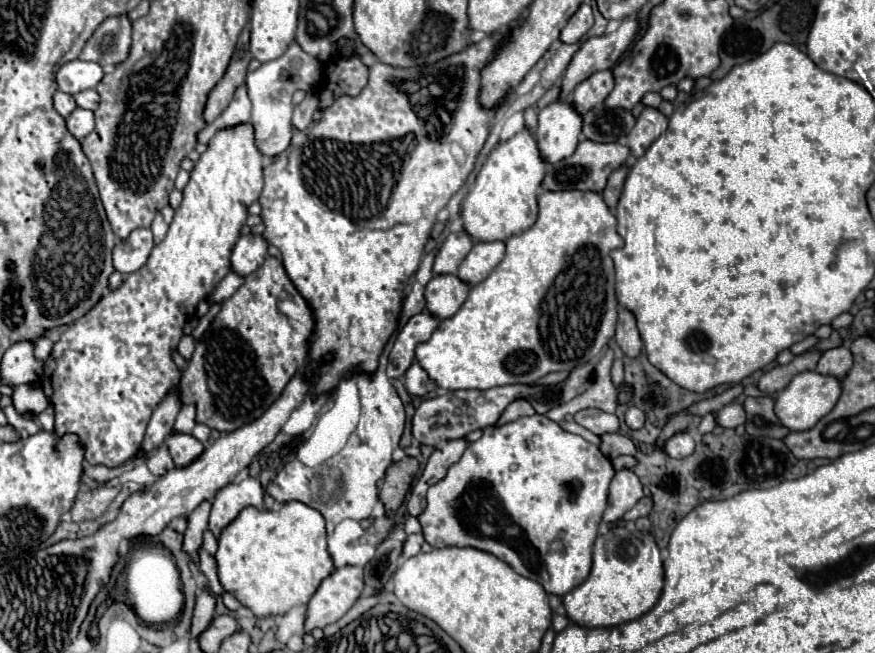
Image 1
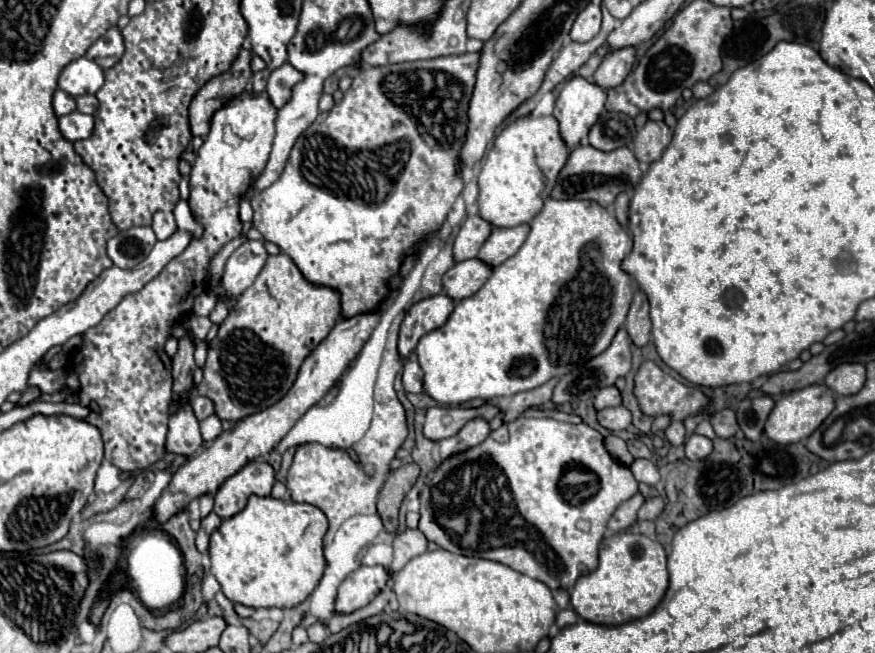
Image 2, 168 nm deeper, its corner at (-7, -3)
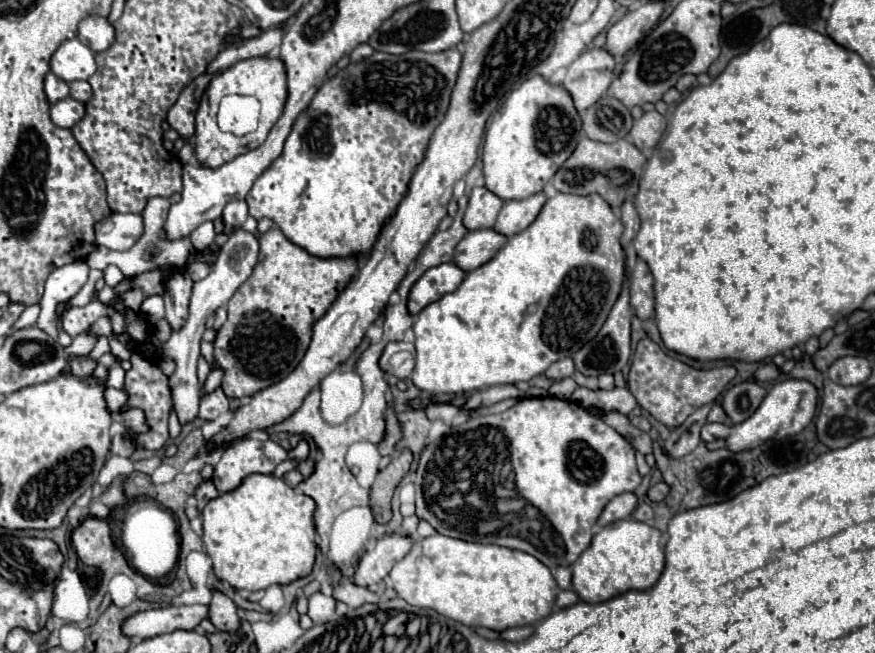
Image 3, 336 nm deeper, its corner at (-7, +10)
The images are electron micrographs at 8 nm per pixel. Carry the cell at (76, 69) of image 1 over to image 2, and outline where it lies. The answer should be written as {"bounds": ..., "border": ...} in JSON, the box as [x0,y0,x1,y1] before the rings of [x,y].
{"bounds":[58,56,104,96],"border":[[[84,56],[72,60],[60,72],[60,78],[58,78],[58,88],[70,96],[96,94],[102,88],[102,84],[104,84],[102,68]]]}

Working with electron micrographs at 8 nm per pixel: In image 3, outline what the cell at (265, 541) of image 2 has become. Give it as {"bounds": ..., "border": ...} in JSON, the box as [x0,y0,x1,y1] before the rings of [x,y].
{"bounds":[202,473,316,591],"border":[[[260,473],[248,475],[238,489],[218,495],[202,511],[202,521],[204,521],[202,539],[206,553],[214,563],[216,577],[228,581],[234,589],[258,591],[270,585],[288,585],[296,579],[310,575],[316,557],[314,513],[316,513],[314,499],[310,499],[304,493],[298,493],[282,479]]]}

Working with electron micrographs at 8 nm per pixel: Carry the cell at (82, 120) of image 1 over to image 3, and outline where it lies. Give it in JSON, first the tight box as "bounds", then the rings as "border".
{"bounds":[50,97,86,129],"border":[[[66,97],[66,99],[62,99],[62,101],[58,101],[58,103],[54,103],[54,105],[50,107],[50,117],[52,117],[52,121],[54,121],[58,127],[66,127],[66,129],[70,129],[70,127],[74,127],[76,123],[80,123],[82,117],[84,117],[84,113],[86,113],[84,103],[76,101],[76,99],[72,99],[72,97]]]}

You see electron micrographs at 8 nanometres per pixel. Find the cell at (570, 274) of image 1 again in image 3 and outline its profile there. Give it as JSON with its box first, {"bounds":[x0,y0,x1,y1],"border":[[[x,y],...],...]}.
{"bounds":[412,193,626,393],"border":[[[556,193],[550,197],[544,207],[540,209],[536,221],[524,229],[522,233],[516,233],[508,237],[506,245],[482,267],[466,273],[462,285],[454,291],[444,295],[440,301],[430,303],[424,307],[414,323],[414,335],[416,335],[416,367],[412,373],[412,383],[426,391],[426,393],[472,393],[482,387],[492,387],[492,385],[502,385],[502,383],[516,383],[516,381],[528,381],[536,375],[542,375],[554,361],[572,357],[578,349],[582,349],[588,341],[596,337],[596,333],[602,329],[604,321],[608,319],[608,313],[612,311],[624,279],[626,279],[626,251],[620,245],[624,225],[618,219],[618,215],[610,209],[610,205],[600,197],[600,195],[574,195],[574,193]]]}

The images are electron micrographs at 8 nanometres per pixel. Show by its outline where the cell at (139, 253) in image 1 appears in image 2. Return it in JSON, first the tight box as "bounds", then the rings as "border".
{"bounds":[106,226,156,268],"border":[[[134,226],[120,230],[114,238],[110,238],[106,244],[106,254],[118,268],[132,268],[150,254],[154,244],[156,236],[150,226]]]}

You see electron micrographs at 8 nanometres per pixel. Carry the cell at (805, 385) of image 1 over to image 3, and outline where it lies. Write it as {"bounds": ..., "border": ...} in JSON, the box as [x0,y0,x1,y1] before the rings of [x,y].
{"bounds":[700,379,818,451],"border":[[[786,379],[786,381],[780,381],[772,387],[772,391],[764,397],[758,411],[750,419],[746,419],[746,423],[738,423],[738,425],[706,423],[702,427],[700,439],[708,443],[708,441],[716,441],[716,439],[724,437],[730,451],[742,451],[746,447],[756,447],[758,443],[770,439],[770,437],[776,437],[776,433],[780,429],[782,429],[782,437],[796,435],[812,421],[812,417],[816,413],[816,403],[818,403],[818,389],[810,381]]]}

